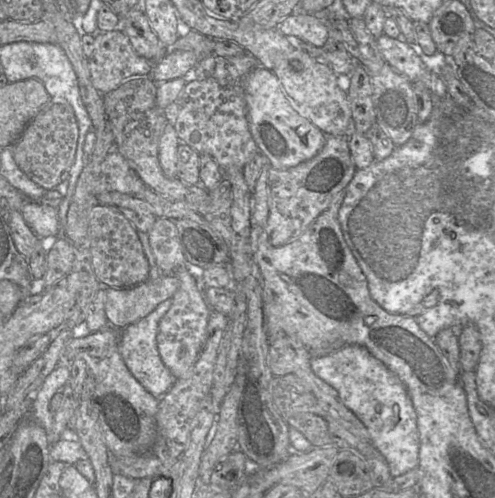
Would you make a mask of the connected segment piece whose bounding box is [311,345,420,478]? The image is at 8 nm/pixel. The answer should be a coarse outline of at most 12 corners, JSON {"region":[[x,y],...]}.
{"region":[[364,347],[312,358],[393,478],[417,468],[404,384]]}

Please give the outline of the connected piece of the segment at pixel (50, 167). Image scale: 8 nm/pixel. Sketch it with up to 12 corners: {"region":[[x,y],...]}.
{"region":[[49,101],[11,148],[20,170],[62,199],[79,126]]}

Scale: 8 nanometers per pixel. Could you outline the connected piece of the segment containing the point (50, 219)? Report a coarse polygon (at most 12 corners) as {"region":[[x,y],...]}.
{"region":[[39,201],[21,208],[39,239],[59,234],[58,210]]}

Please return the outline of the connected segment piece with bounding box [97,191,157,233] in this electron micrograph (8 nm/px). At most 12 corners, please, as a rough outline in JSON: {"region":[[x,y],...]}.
{"region":[[118,191],[97,195],[99,205],[122,213],[148,233],[157,217],[149,205]]}

